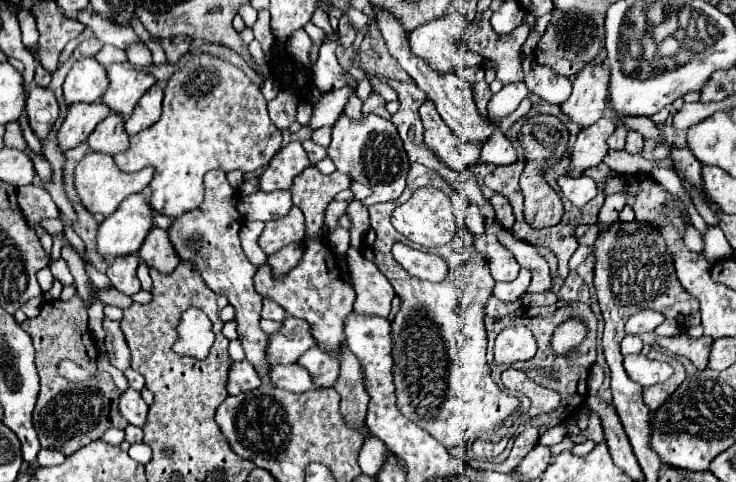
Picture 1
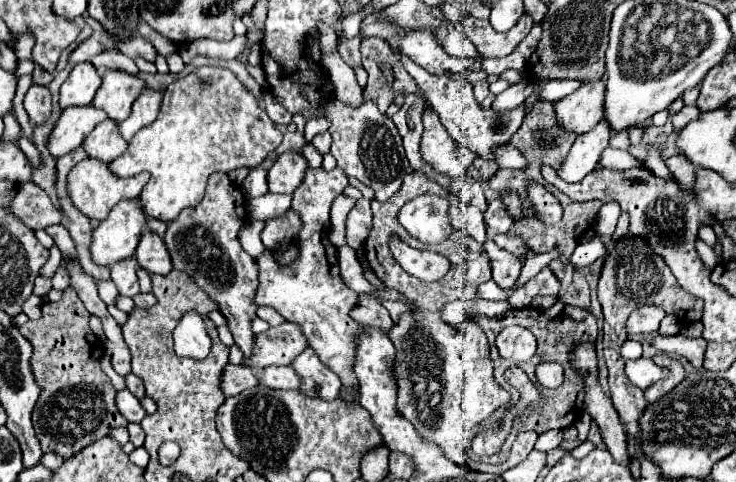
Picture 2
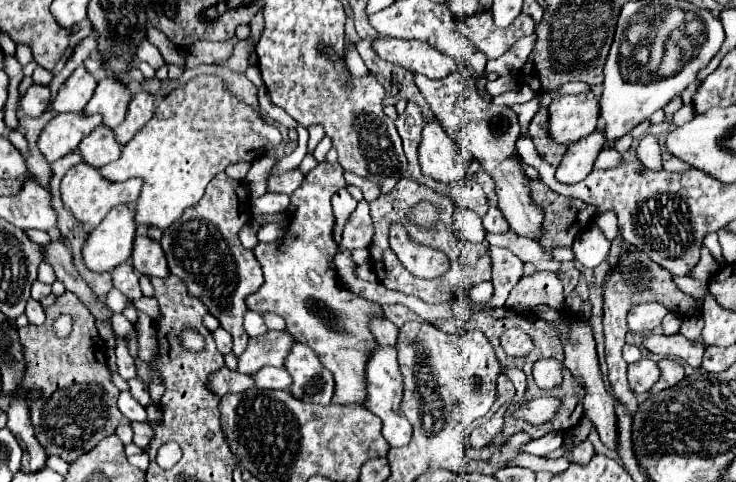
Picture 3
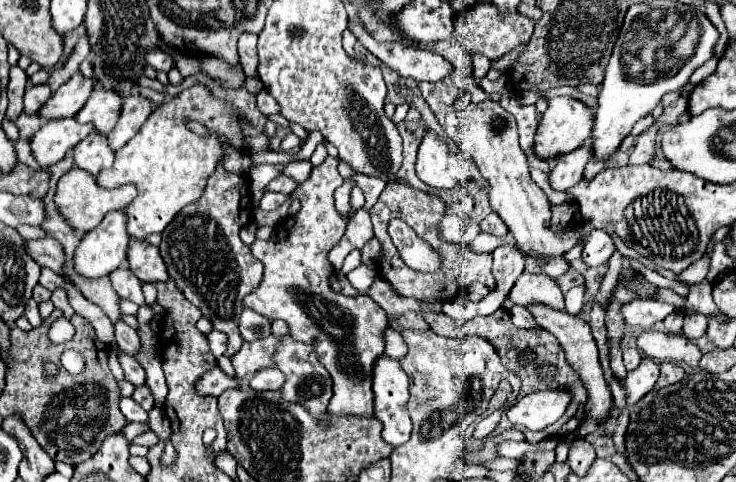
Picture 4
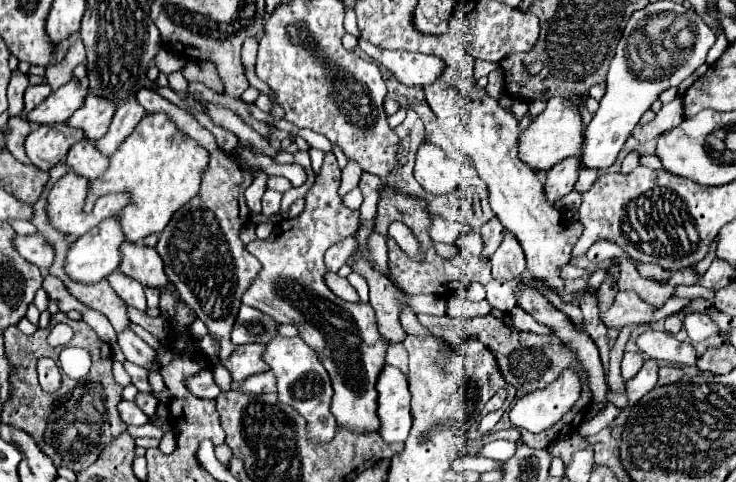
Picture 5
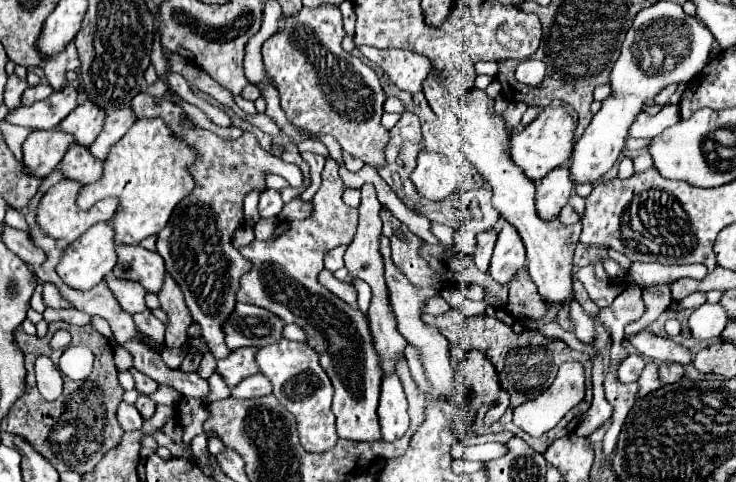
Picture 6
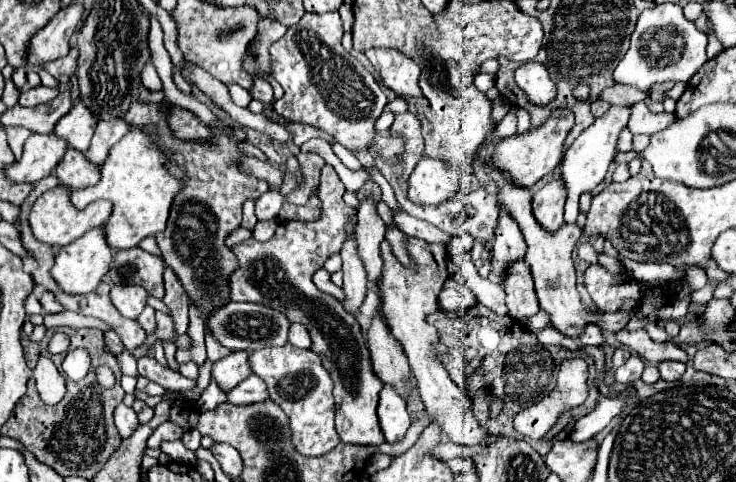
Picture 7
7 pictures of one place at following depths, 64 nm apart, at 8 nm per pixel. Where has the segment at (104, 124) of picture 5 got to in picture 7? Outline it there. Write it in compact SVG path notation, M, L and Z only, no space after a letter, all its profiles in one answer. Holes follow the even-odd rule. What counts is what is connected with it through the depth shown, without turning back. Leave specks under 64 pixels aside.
M76 102L72 110L58 120L54 134L62 136L72 148L84 152L90 146L96 124L98 124L96 114L84 102Z

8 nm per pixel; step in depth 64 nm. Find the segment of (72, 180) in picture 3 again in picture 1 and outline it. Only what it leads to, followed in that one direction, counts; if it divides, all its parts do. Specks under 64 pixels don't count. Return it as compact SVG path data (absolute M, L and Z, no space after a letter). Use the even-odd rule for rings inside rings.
M90 150L78 164L76 172L74 172L74 182L76 182L76 190L78 190L78 196L82 198L84 206L92 212L92 214L100 214L100 216L110 216L118 206L120 202L134 194L134 192L142 192L150 182L152 182L152 176L154 176L154 168L142 168L138 172L122 172L116 162L114 162L114 156L108 156L108 154L102 154L102 152L94 152Z

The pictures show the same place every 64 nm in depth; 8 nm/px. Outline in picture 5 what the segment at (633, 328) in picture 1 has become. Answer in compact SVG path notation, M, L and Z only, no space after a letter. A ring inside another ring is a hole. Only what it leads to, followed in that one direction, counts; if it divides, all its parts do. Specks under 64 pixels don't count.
M618 292L612 308L608 312L600 312L600 318L606 326L610 328L624 328L624 326L650 326L654 322L660 322L664 318L668 318L670 314L680 312L686 304L690 304L690 300L682 300L682 298L670 298L664 306L656 308L644 300L640 300L634 292Z

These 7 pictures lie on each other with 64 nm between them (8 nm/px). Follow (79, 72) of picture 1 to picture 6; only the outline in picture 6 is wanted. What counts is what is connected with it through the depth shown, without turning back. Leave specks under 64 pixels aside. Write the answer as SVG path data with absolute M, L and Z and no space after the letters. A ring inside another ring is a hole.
M64 86L46 100L40 100L28 108L26 106L16 108L6 116L6 122L28 126L32 130L54 128L60 124L60 120L64 120L64 116L68 116L78 106L78 94L80 88Z

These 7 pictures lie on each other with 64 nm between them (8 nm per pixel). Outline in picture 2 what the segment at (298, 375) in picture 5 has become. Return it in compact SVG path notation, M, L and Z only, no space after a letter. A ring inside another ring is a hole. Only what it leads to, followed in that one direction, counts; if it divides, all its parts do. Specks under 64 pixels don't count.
M306 348L292 366L304 380L302 388L308 396L320 396L324 400L332 400L338 396L338 376L318 358L318 354L312 348Z

